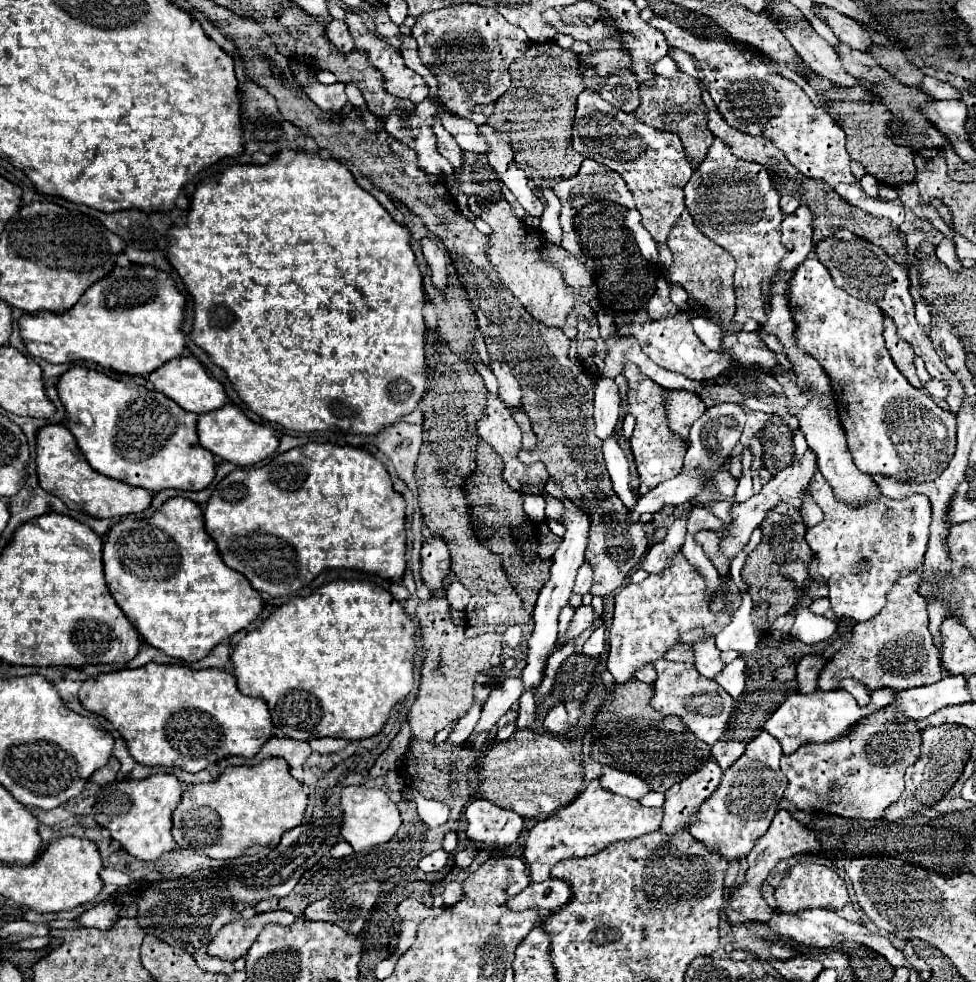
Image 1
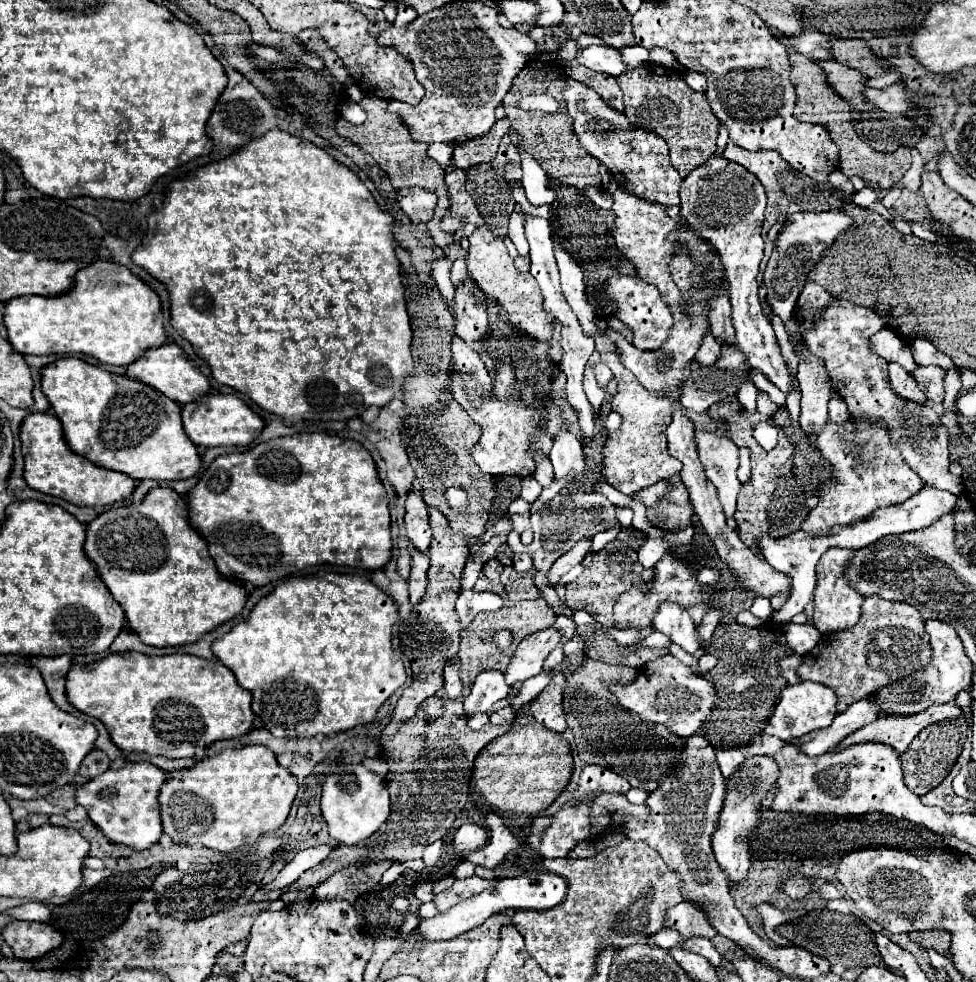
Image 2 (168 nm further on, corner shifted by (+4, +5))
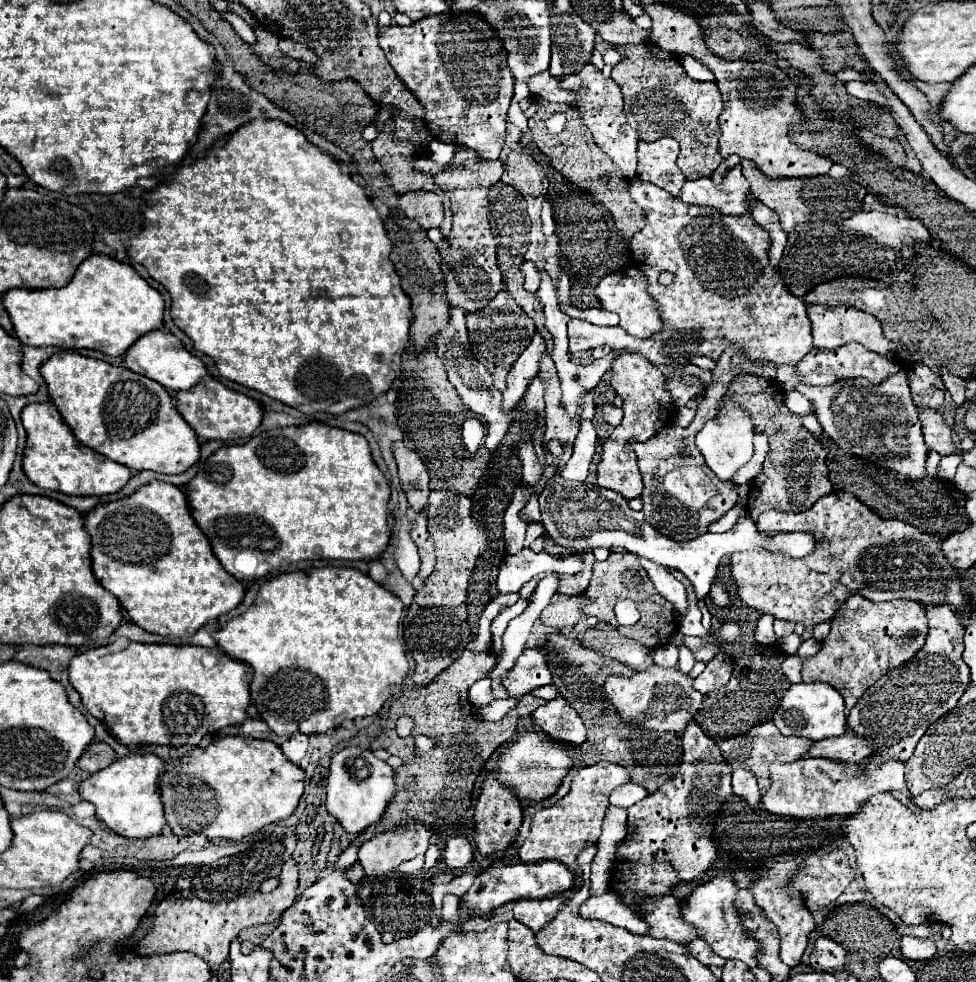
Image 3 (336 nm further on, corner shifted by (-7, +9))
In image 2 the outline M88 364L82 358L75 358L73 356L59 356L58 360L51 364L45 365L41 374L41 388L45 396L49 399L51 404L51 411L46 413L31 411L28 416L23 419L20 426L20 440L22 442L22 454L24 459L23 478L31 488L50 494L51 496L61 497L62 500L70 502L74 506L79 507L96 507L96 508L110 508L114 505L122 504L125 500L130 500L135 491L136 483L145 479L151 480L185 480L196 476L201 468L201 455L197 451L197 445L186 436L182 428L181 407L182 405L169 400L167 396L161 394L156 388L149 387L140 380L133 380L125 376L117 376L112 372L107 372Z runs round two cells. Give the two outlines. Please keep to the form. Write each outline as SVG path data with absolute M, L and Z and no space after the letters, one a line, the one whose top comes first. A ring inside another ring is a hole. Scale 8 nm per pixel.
M59 356L57 361L45 365L42 370L41 388L49 399L51 412L63 425L63 436L71 450L100 468L122 472L136 482L145 479L185 480L196 476L201 468L202 456L182 428L182 405L140 380L133 380L127 375L117 376L99 367L88 364L82 358Z
M51 411L28 413L20 426L20 440L24 459L23 478L39 492L61 497L74 506L101 509L122 504L133 496L137 482L131 477L122 472L100 468L71 450L63 436L63 425Z

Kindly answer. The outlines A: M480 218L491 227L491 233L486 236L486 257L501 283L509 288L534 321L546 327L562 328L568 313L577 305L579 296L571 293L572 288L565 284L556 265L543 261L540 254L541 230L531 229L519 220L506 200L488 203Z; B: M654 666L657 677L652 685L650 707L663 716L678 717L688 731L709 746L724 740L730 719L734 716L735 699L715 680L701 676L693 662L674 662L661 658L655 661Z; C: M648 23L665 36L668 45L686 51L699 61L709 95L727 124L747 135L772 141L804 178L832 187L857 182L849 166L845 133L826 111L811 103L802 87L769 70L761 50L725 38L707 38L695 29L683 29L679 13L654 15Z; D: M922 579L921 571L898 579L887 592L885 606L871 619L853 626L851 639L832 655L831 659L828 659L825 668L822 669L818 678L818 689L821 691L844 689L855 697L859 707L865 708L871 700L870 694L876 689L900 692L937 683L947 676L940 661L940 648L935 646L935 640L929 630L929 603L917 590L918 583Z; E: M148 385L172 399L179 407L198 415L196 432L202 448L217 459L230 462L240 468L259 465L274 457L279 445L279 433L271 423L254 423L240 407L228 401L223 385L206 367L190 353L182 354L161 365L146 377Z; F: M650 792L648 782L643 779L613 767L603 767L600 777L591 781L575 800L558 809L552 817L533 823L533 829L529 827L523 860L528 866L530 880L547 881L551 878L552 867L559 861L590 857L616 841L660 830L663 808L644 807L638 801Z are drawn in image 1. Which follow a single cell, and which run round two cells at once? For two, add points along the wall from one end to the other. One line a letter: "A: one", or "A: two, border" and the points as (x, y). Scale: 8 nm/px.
A: one
B: one
C: one
D: two, border (840, 688), (839, 684), (845, 678), (853, 678), (858, 680), (869, 694)
E: two, border (228, 401), (218, 408), (201, 413), (198, 416)
F: two, border (598, 779), (602, 788), (637, 800)

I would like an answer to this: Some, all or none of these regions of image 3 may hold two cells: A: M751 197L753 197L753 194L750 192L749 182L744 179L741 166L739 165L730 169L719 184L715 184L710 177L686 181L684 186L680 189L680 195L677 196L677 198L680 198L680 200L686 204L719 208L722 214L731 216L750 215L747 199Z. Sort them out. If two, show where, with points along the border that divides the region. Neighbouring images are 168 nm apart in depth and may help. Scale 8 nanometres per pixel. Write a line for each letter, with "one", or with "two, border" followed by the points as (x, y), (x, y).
A: one

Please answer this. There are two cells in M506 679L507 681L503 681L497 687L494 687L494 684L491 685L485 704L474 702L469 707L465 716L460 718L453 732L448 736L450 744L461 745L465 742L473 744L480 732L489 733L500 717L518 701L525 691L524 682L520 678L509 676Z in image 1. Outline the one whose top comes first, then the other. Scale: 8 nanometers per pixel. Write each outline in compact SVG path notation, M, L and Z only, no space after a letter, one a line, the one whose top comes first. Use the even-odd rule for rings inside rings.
M509 676L506 679L507 681L503 681L497 687L494 687L494 684L491 685L490 694L483 706L477 726L473 729L470 739L468 739L468 744L473 744L480 732L489 733L491 727L498 723L500 717L508 709L511 709L511 706L524 693L524 682L522 679Z
M474 702L471 707L469 707L465 716L460 718L459 722L457 722L456 726L453 728L453 732L448 736L450 744L461 745L468 742L468 739L470 739L473 733L473 729L477 726L483 706L484 704Z

